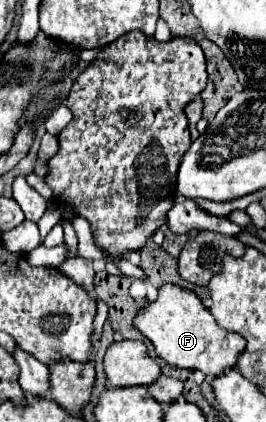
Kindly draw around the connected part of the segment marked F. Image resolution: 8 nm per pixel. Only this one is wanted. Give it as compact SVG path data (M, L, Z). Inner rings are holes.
M173 283L161 285L157 299L149 301L143 311L137 313L133 325L155 345L157 357L175 367L199 369L207 377L217 377L235 367L237 355L245 349L245 339L241 335L219 327L193 291L181 289Z

